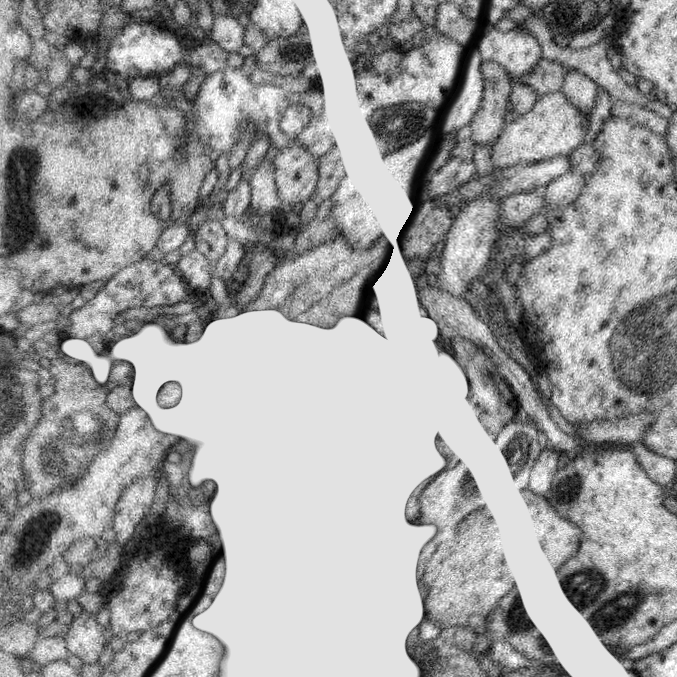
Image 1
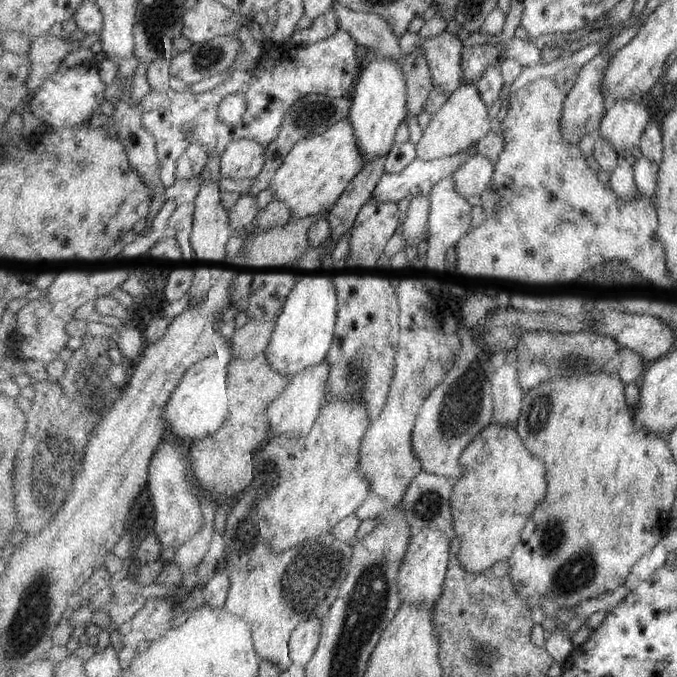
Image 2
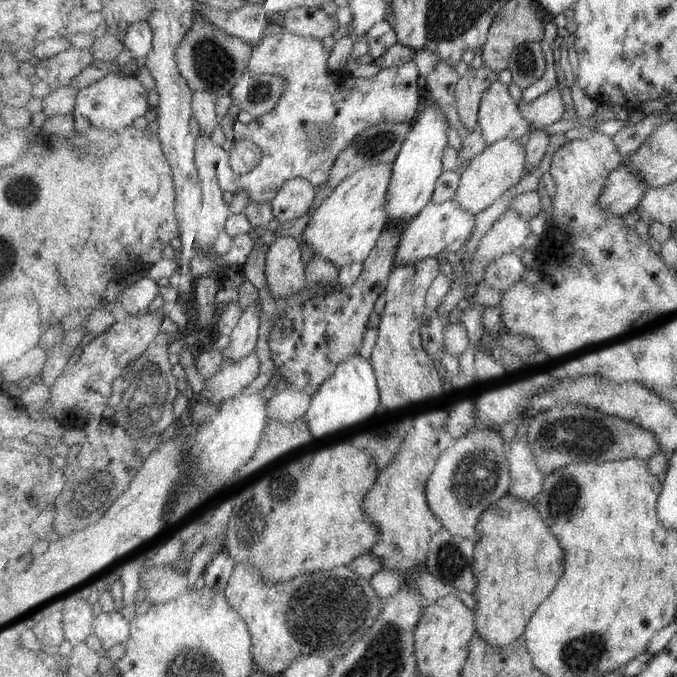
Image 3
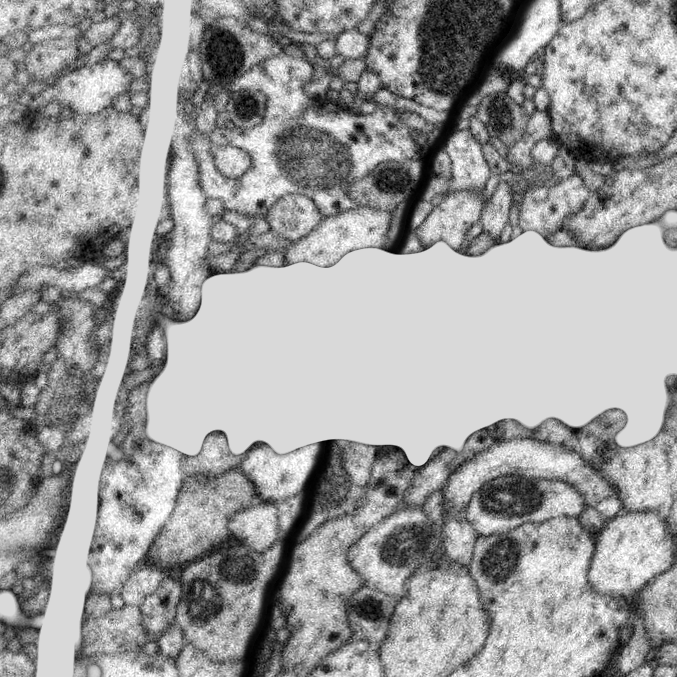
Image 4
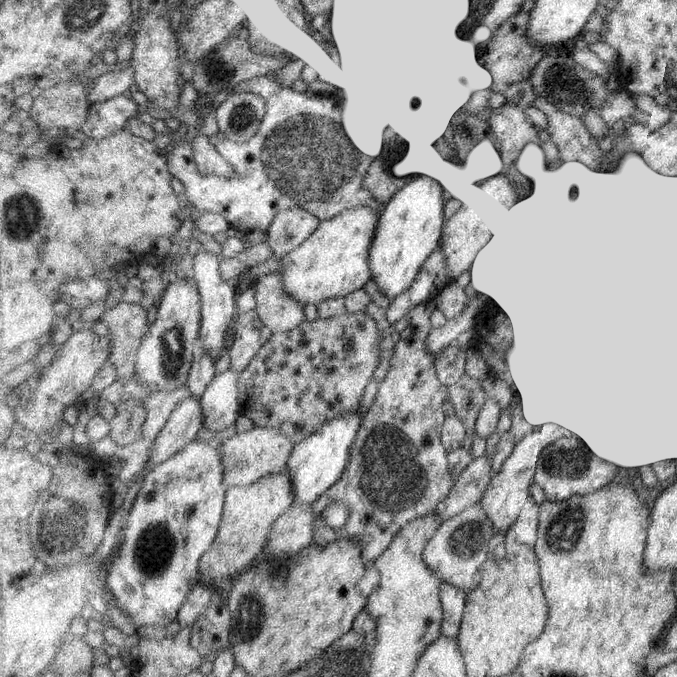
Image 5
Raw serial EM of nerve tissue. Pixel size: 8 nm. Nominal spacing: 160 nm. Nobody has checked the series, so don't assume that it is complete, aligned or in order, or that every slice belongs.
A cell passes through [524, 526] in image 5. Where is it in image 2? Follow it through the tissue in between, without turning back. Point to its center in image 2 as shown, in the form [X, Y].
[509, 394]

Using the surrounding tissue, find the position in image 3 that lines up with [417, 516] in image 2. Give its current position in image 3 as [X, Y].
[442, 564]

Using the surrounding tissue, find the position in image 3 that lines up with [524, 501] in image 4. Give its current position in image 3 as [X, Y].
[580, 446]

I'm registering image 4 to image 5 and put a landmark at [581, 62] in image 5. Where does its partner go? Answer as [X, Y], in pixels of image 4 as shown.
[521, 109]

